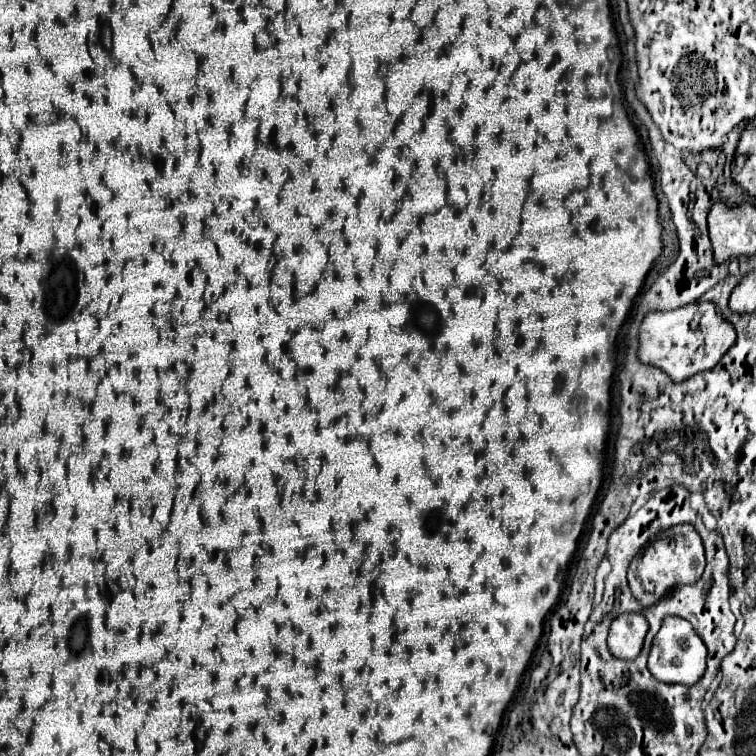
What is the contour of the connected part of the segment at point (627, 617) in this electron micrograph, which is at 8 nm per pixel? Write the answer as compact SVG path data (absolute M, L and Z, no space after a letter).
M623 613L619 615L609 631L609 649L619 659L635 659L643 647L647 635L647 619L641 613Z

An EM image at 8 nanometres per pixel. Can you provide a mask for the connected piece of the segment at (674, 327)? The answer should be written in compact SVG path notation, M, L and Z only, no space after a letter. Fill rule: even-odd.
M693 303L671 311L651 311L641 323L639 359L665 371L673 381L687 381L689 377L715 367L721 357L735 343L733 325L723 319L713 303Z

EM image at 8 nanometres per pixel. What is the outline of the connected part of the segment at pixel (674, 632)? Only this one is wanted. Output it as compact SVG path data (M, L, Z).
M665 617L649 653L651 675L663 683L695 685L705 673L705 659L707 659L707 647L699 639L693 625L681 617Z

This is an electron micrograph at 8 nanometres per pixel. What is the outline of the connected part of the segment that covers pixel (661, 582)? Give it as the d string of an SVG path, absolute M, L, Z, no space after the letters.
M681 523L663 531L657 539L645 545L645 549L631 561L627 579L629 579L629 587L635 599L643 607L649 607L657 603L669 589L697 583L697 579L701 579L703 575L703 569L705 569L703 541L689 523Z

